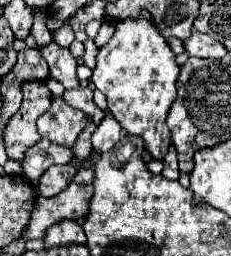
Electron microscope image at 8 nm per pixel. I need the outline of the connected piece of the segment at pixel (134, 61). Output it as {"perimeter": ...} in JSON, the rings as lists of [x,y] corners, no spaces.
{"perimeter":[[[149,16],[117,24],[113,38],[97,54],[97,66],[91,76],[95,88],[105,94],[109,112],[121,128],[131,136],[143,138],[153,160],[163,160],[171,146],[171,134],[165,118],[171,102],[177,98],[177,76],[179,66],[175,62],[175,54],[171,52],[167,40],[153,28],[153,24],[149,24]]]}

